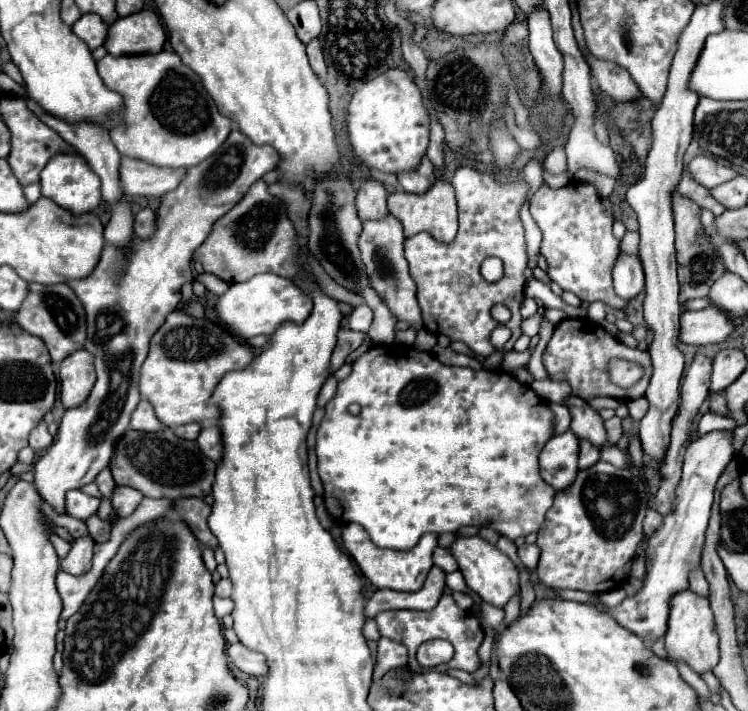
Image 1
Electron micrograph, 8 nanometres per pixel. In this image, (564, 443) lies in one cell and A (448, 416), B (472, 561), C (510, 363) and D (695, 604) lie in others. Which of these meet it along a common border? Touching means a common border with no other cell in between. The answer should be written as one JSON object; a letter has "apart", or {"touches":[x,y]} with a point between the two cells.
{"A":{"touches":[539,467]},"B":"apart","C":"apart","D":"apart"}

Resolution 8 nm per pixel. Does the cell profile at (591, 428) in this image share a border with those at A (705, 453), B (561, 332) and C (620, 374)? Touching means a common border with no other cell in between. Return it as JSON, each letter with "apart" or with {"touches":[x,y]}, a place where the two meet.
{"A":"apart","B":{"touches":[580,397]},"C":"apart"}

